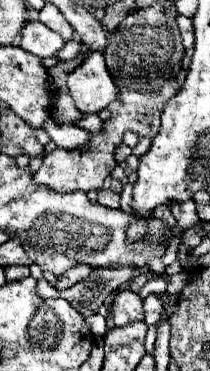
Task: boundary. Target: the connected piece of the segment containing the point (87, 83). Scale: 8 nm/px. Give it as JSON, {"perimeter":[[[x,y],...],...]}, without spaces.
{"perimeter":[[[91,52],[67,80],[69,94],[83,114],[99,112],[117,98],[117,86],[107,72],[101,52]]]}

